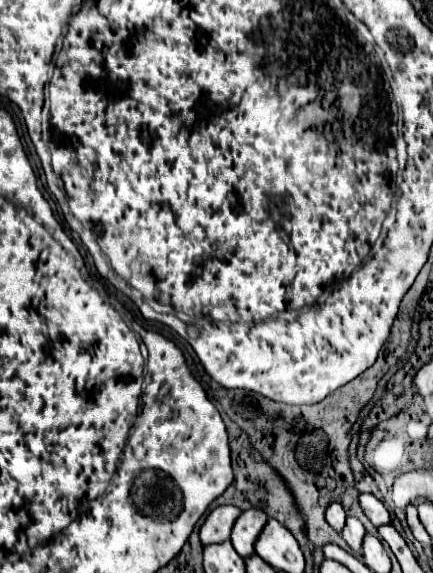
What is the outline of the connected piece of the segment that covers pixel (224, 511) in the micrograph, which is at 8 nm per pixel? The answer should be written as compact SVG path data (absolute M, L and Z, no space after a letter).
M218 505L214 511L210 511L204 525L200 527L200 541L204 545L228 541L236 515L240 515L240 513L242 511L234 505Z

